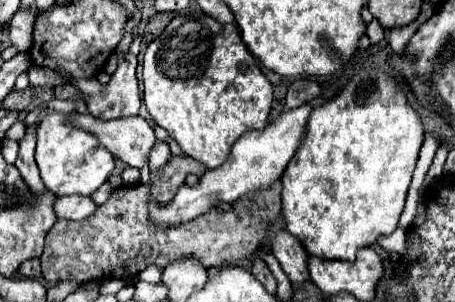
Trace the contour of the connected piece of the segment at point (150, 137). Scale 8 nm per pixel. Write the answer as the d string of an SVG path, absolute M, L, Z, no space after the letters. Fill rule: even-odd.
M76 113L74 125L92 131L120 161L136 169L142 169L148 163L150 151L156 143L154 129L140 115L104 121L92 115Z

